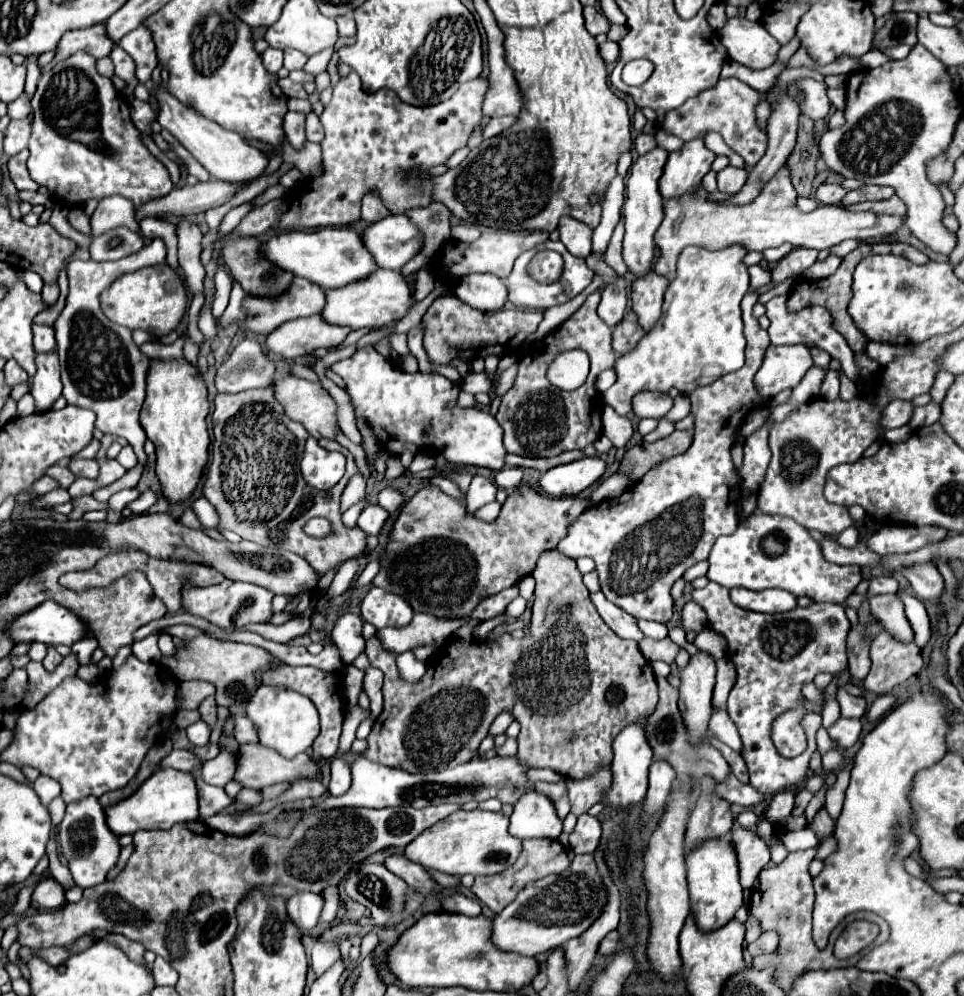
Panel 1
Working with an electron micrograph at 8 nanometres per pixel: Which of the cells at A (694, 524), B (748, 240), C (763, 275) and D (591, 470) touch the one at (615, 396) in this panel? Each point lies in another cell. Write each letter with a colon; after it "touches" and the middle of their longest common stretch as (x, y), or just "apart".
A: touches (727, 372)
B: touches (708, 250)
C: touches (749, 278)
D: apart

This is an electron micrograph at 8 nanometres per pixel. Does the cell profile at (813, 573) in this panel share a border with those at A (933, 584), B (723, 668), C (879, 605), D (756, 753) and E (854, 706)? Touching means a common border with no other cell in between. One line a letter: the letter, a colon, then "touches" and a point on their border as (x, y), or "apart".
A: apart
B: apart
C: apart
D: touches (829, 602)
E: apart

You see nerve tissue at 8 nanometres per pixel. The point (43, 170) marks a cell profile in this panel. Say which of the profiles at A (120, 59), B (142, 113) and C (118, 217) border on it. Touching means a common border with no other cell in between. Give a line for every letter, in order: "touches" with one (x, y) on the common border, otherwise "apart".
A: touches (125, 96)
B: touches (131, 118)
C: touches (120, 195)

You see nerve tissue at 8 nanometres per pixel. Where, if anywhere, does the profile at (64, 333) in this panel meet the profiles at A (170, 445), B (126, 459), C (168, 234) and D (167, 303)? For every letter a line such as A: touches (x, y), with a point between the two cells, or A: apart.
A: touches (143, 401)
B: touches (134, 452)
C: touches (164, 244)
D: touches (111, 284)

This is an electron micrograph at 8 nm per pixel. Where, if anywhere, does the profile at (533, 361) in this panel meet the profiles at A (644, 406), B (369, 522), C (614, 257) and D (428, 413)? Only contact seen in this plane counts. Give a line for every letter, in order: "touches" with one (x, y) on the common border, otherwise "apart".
A: apart
B: apart
C: touches (609, 266)
D: touches (502, 434)

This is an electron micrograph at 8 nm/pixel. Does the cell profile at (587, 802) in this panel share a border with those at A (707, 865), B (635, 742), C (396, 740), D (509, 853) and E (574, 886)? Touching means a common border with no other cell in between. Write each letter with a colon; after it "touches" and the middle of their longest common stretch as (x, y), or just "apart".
A: apart
B: touches (611, 782)
C: touches (589, 774)
D: apart
E: apart

